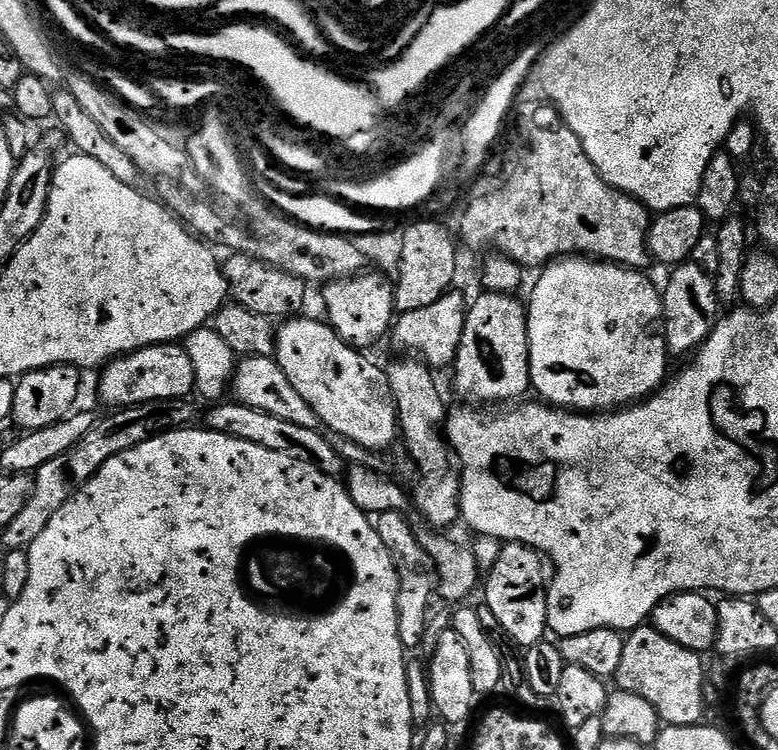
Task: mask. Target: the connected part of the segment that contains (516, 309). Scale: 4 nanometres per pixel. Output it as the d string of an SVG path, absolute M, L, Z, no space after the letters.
M484 292L476 301L469 303L464 318L462 342L458 346L456 363L456 392L461 401L471 402L476 406L492 406L495 400L516 402L525 391L531 389L530 350L528 349L528 314L523 303L516 301L515 295L506 292Z

